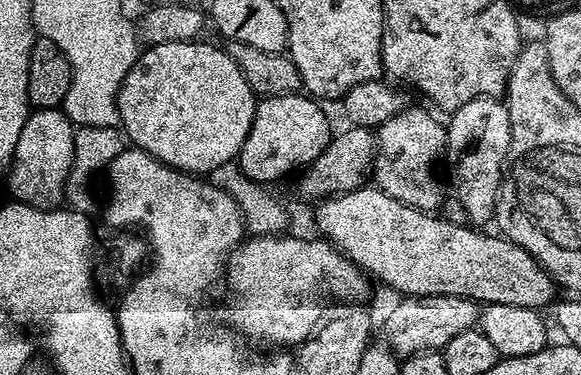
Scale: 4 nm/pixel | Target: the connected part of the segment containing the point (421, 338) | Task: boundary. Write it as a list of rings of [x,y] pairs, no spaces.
[[[407,296],[398,301],[385,316],[383,340],[401,358],[443,350],[451,338],[463,334],[463,330],[477,328],[479,324],[478,301],[468,296]]]

